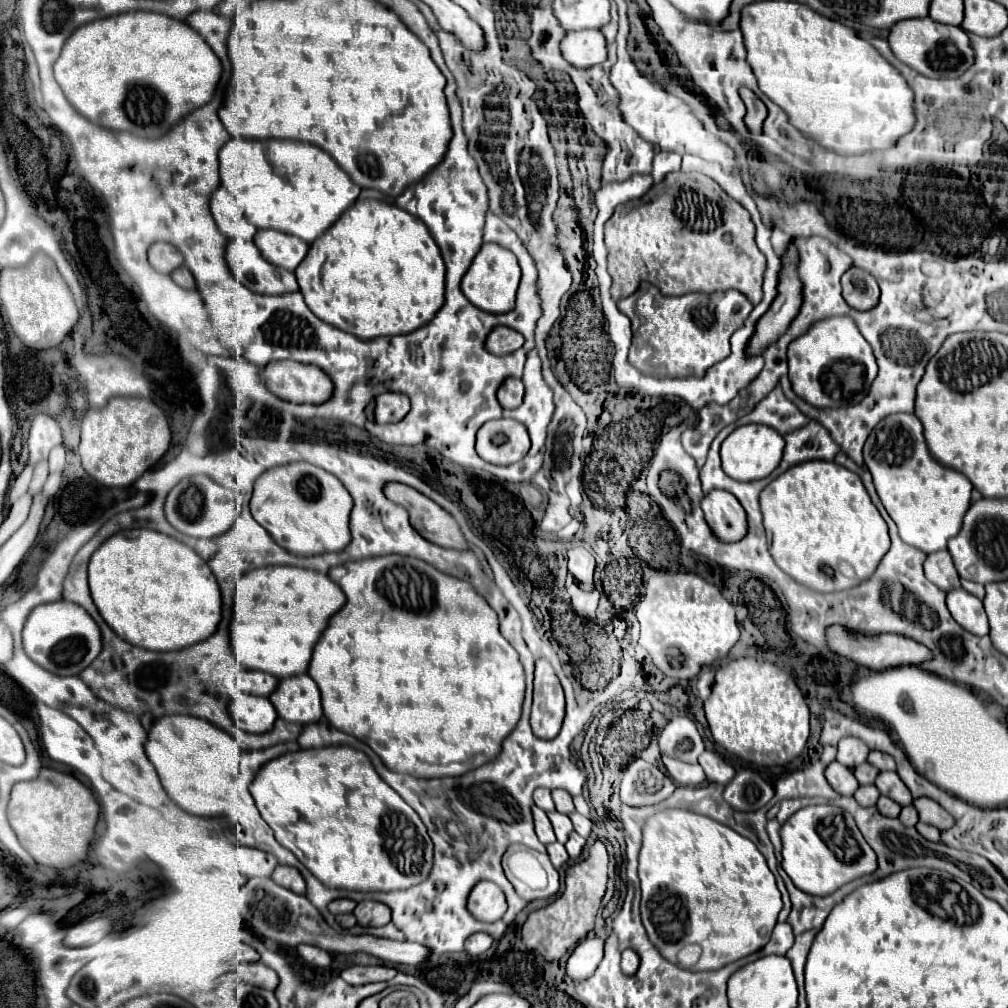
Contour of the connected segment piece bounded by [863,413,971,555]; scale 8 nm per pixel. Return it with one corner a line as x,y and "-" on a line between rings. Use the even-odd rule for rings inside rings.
895,413
881,419
867,437
863,455
865,465
873,475
877,495
899,527
899,537
927,555
943,551
947,541
961,529
961,519
971,501
971,483
963,473
939,465
929,455
921,421
907,413

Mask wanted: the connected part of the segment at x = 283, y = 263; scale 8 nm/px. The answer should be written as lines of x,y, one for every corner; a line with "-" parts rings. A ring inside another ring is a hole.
257,231
255,245
271,265
287,271
295,271
309,251
307,243
279,231

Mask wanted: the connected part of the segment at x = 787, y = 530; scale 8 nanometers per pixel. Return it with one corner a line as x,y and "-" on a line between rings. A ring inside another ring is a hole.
805,461
805,463
799,463
787,469
783,475
773,479
763,489
759,503
761,503
763,523
767,531
769,551
777,567
785,571
789,577
793,577
797,583
813,591
835,593
835,591
851,589
861,581
867,581
875,573
879,561
891,547
887,523
877,511
877,507
871,503
871,497
867,495
859,475
855,475
853,471
845,467
839,467
837,463
-
844,561
853,567
855,577
843,575
844,568
846,568

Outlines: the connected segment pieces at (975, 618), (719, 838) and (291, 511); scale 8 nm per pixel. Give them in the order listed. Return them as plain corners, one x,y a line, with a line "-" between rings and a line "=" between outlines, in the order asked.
955,589
947,593
947,607
953,619
973,635
987,635
989,623
983,609
983,603
967,593
965,589
=
665,809
645,821
643,847
639,853
639,879
643,893
641,919
649,941
671,963
677,963
677,953
683,943
701,945
703,953
695,971
721,969
765,947
783,907
781,893
765,857
747,837
741,837
733,829
705,815
683,809
=
287,463
265,471
255,481
251,515
267,529
273,541
293,555
321,555
343,551
349,541
349,515
353,499
331,473
309,463

